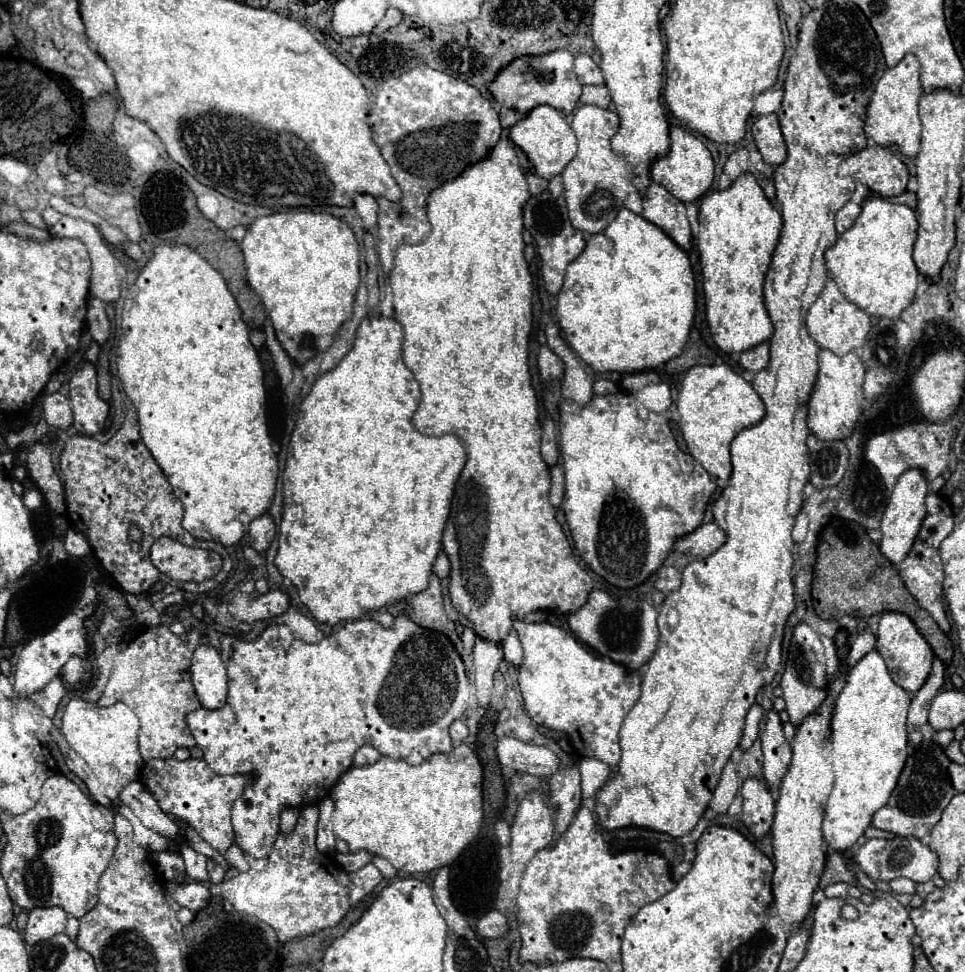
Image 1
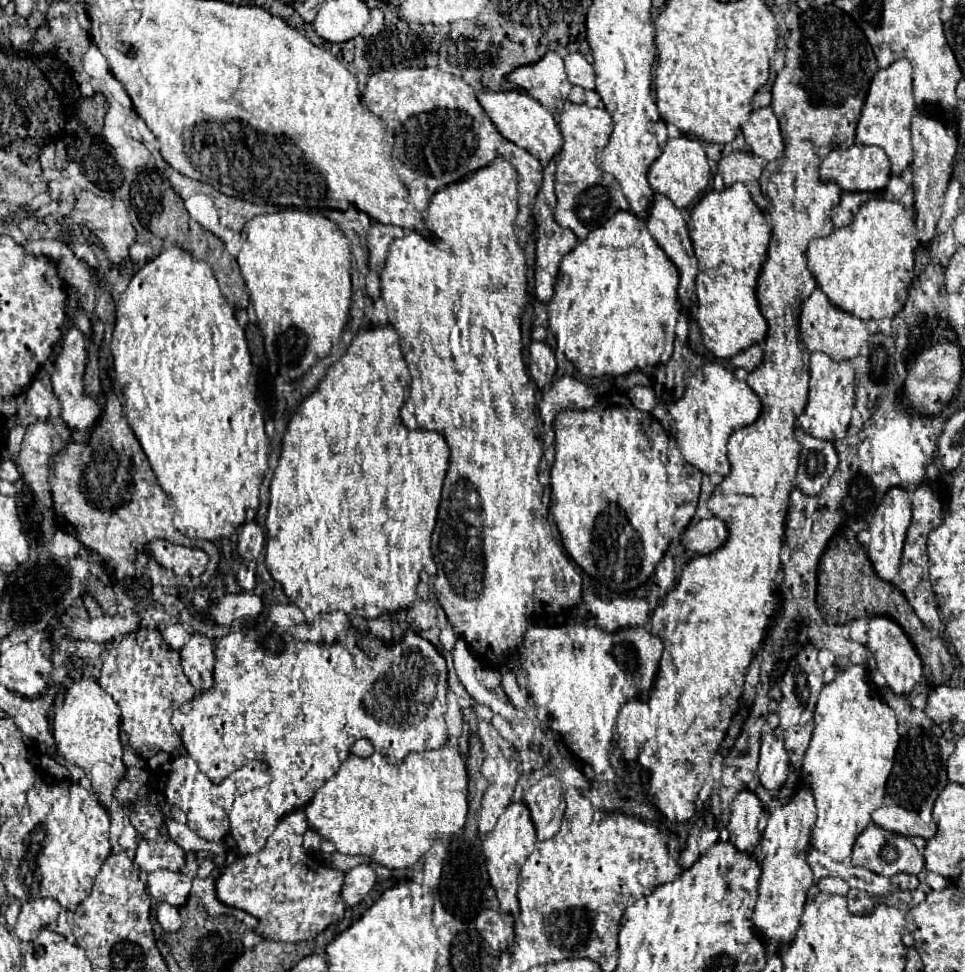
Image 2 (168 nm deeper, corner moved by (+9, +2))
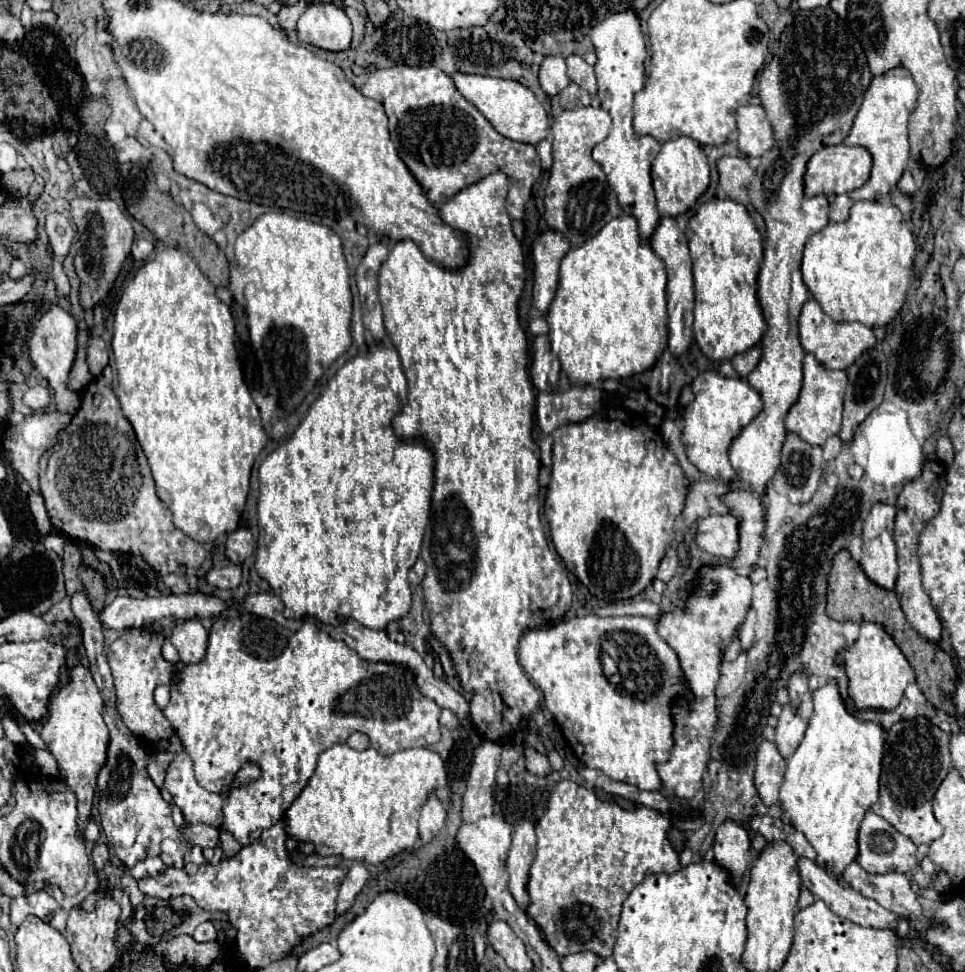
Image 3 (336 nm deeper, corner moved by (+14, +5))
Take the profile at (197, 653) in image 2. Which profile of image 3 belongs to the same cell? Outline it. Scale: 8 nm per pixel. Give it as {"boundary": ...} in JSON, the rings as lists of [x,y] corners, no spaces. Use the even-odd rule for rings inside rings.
{"boundary":[[[187,619],[171,631],[169,641],[179,651],[183,663],[199,663],[207,649],[207,631],[199,619]]]}

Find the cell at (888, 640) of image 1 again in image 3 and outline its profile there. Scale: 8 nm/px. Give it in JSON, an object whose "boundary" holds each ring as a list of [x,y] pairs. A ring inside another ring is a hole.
{"boundary":[[[861,623],[859,639],[837,655],[837,663],[845,669],[845,675],[849,677],[849,697],[861,711],[893,711],[901,701],[907,683],[915,681],[909,661],[887,631],[877,623]]]}

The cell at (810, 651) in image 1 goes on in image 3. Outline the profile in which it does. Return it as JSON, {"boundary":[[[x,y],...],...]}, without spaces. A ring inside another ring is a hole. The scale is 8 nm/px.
{"boundary":[[[805,673],[791,675],[787,687],[791,703],[783,707],[779,723],[775,727],[775,745],[785,759],[789,759],[793,751],[799,747],[809,725],[809,719],[813,715],[813,699],[807,681],[809,677]]]}

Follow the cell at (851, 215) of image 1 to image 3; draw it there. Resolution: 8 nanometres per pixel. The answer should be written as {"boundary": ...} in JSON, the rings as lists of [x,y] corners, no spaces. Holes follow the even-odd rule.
{"boundary":[[[897,67],[897,69],[887,71],[885,75],[873,77],[869,89],[865,91],[865,99],[859,107],[859,113],[851,127],[851,133],[843,141],[845,145],[865,147],[871,153],[871,159],[873,159],[871,176],[861,189],[855,189],[851,193],[835,197],[835,201],[832,205],[830,204],[829,221],[846,221],[855,201],[863,201],[863,199],[877,201],[877,199],[885,197],[891,191],[891,187],[897,185],[897,181],[901,179],[901,175],[909,163],[909,157],[911,157],[907,121],[909,121],[909,115],[913,113],[915,101],[917,101],[917,85],[905,67]]]}

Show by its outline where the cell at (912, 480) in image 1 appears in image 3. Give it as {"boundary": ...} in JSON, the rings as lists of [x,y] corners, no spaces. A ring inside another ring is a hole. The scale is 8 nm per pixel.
{"boundary":[[[877,503],[863,523],[863,557],[861,569],[879,587],[893,591],[897,581],[897,557],[893,541],[895,507]]]}

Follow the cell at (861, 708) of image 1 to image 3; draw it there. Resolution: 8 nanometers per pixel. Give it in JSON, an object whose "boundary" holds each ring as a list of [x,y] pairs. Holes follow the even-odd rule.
{"boundary":[[[829,681],[813,693],[815,711],[805,739],[787,759],[785,781],[779,789],[781,807],[789,823],[805,835],[825,871],[841,877],[841,871],[855,861],[857,833],[865,811],[879,797],[883,729],[875,723],[861,723],[845,711],[837,683]]]}

